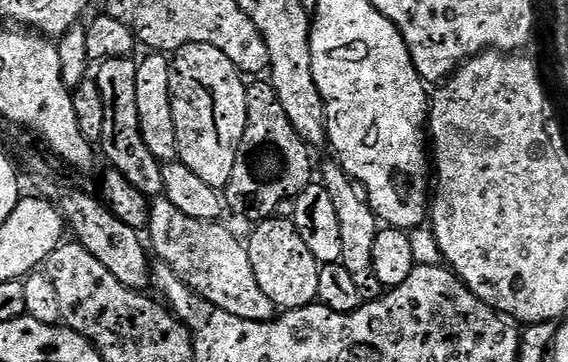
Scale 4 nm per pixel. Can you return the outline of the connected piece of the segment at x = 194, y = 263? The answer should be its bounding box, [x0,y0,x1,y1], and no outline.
[147,196,278,322]

